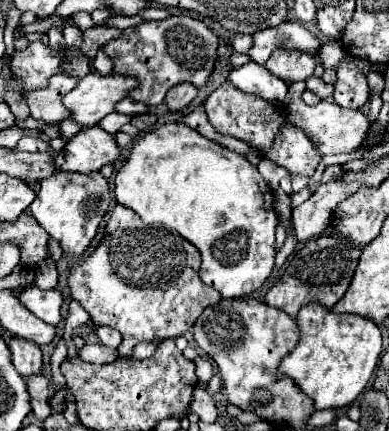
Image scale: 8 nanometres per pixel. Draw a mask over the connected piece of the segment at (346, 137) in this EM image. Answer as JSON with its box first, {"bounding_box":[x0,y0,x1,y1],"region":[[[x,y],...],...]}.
{"bounding_box":[285,81,369,155],"region":[[[304,81],[291,83],[285,97],[285,111],[287,111],[287,121],[301,129],[319,155],[337,155],[337,153],[351,153],[359,149],[367,137],[369,131],[369,121],[363,115],[363,111],[351,111],[351,109],[339,107],[333,101],[321,101],[315,106],[309,106],[302,100],[301,94],[306,90]]]}

